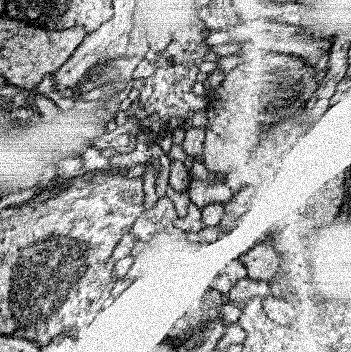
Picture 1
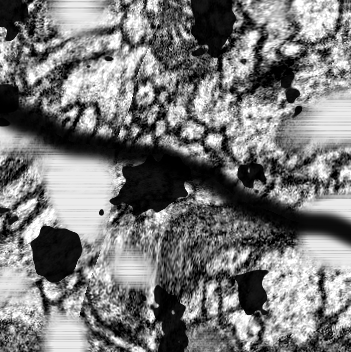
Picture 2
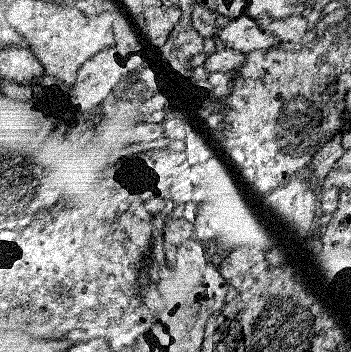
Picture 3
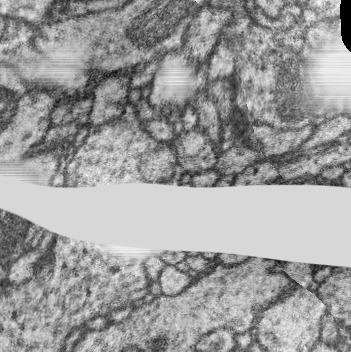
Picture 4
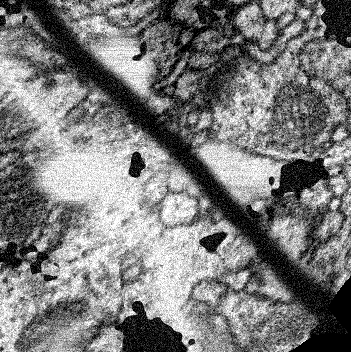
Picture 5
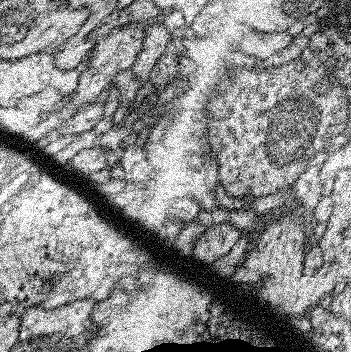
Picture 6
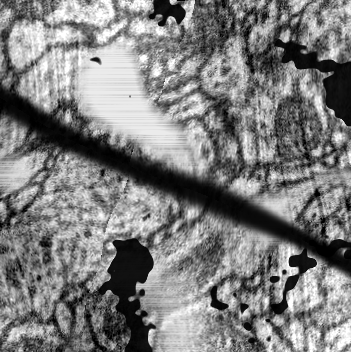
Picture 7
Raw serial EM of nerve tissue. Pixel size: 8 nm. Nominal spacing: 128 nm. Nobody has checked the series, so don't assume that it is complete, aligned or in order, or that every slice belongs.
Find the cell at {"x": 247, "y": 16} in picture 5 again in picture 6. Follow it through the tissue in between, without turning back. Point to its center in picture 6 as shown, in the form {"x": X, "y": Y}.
{"x": 260, "y": 46}

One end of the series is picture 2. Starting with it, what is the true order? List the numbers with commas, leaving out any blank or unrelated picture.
2, 7, 4, 5, 6, 3, 1

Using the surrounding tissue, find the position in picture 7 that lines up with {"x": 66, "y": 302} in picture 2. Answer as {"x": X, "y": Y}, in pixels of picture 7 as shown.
{"x": 72, "y": 314}

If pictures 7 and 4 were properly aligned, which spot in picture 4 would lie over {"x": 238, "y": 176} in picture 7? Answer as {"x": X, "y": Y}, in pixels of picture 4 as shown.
{"x": 254, "y": 159}

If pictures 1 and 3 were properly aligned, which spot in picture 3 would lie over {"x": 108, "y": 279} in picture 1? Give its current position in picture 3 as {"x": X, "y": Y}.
{"x": 149, "y": 291}

